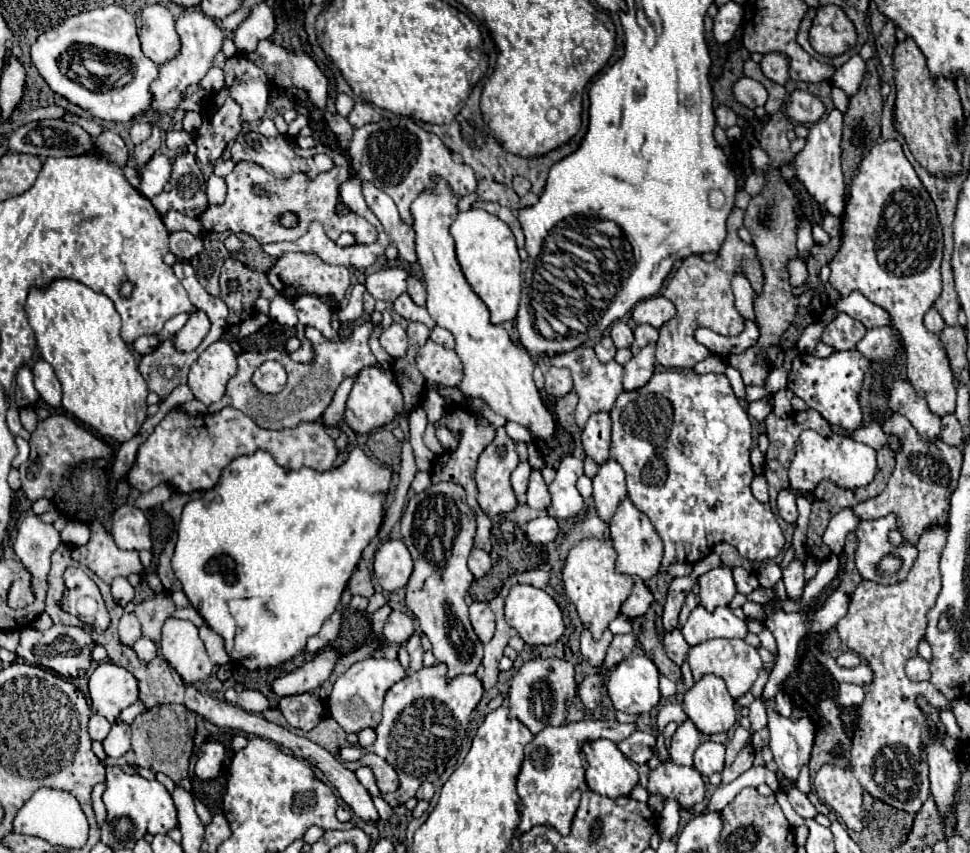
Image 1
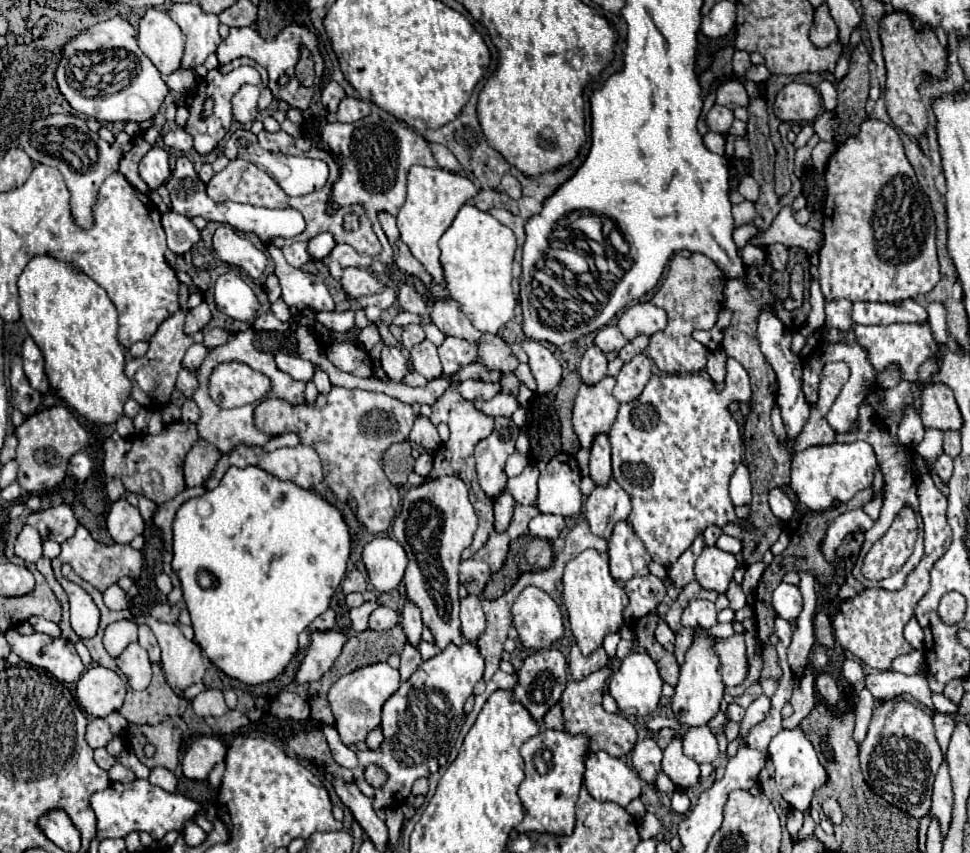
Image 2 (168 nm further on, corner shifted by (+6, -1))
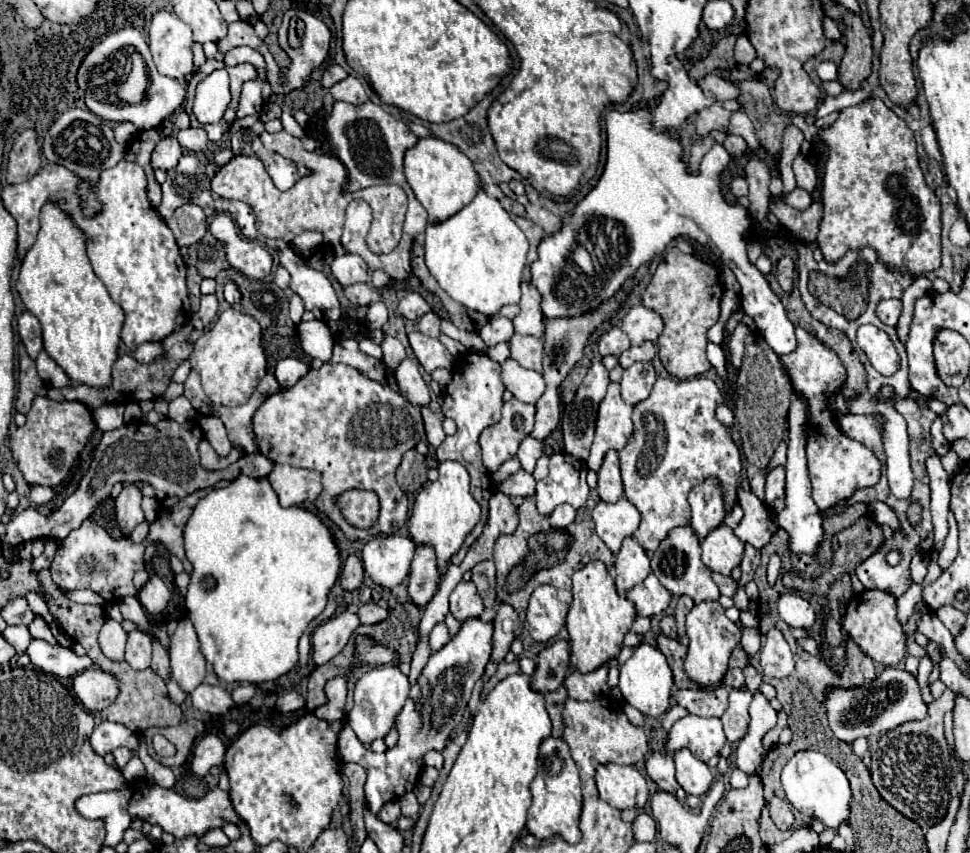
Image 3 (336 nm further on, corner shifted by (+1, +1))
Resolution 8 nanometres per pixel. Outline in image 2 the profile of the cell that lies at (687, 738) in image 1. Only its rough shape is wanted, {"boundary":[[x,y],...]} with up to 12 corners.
{"boundary":[[675,737],[663,751],[663,773],[677,789],[695,787],[699,765]]}

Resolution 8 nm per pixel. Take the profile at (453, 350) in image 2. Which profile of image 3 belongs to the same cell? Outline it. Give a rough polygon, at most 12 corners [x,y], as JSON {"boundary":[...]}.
{"boundary":[[506,317],[490,319],[478,333],[492,347],[510,341],[512,321]]}

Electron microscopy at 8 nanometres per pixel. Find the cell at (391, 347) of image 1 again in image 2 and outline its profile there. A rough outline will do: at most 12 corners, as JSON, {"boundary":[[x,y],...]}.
{"boundary":[[383,347],[381,365],[387,377],[401,383],[407,361],[397,347]]}

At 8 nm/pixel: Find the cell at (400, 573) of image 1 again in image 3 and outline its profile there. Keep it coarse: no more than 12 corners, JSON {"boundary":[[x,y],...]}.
{"boundary":[[372,537],[362,565],[374,583],[392,589],[408,575],[410,537]]}

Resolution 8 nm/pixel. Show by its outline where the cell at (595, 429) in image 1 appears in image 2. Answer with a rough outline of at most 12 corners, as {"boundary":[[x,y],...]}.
{"boundary":[[597,435],[591,447],[591,479],[611,481],[611,445]]}

